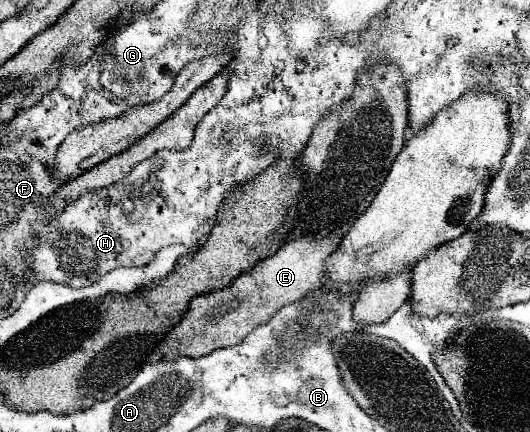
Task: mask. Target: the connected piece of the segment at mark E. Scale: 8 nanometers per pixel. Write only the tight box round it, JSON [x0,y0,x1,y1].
[157,231,341,361]

